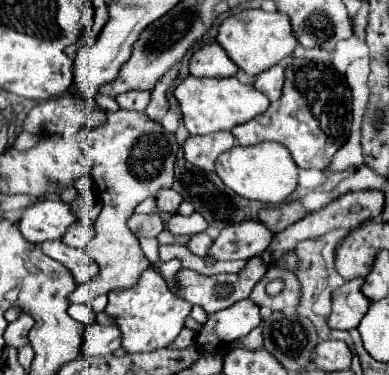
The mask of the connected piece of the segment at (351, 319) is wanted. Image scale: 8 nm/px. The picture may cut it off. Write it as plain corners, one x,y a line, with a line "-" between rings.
353,279
333,293
333,313
329,317
331,329
351,331
361,323
371,305
371,301
363,297
361,285
363,279

